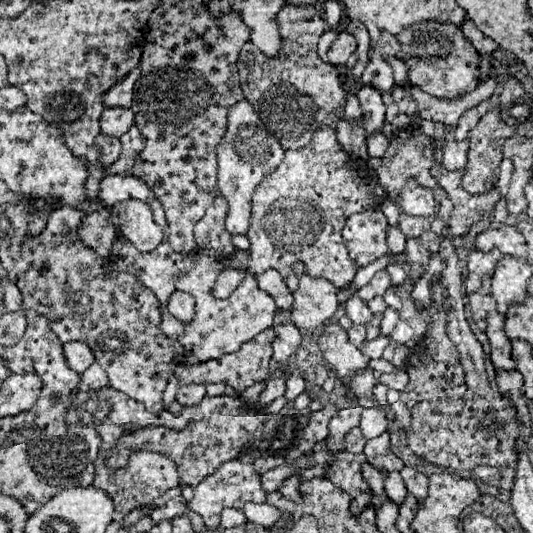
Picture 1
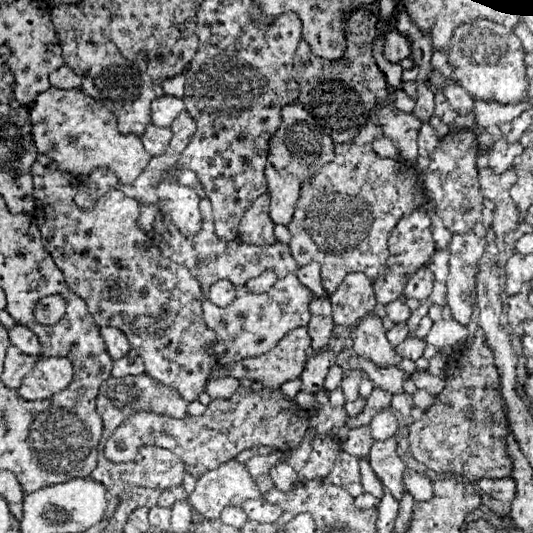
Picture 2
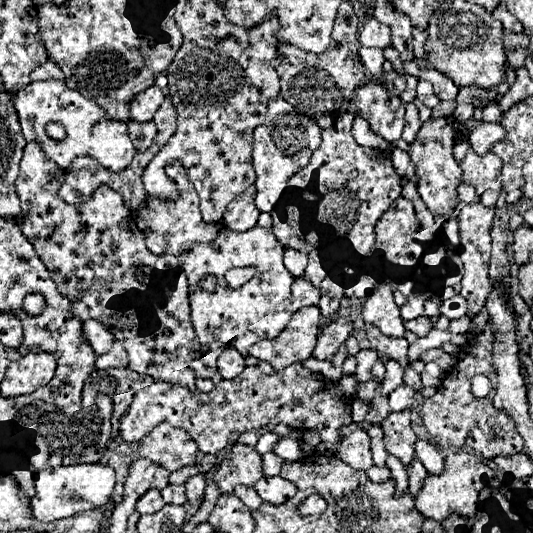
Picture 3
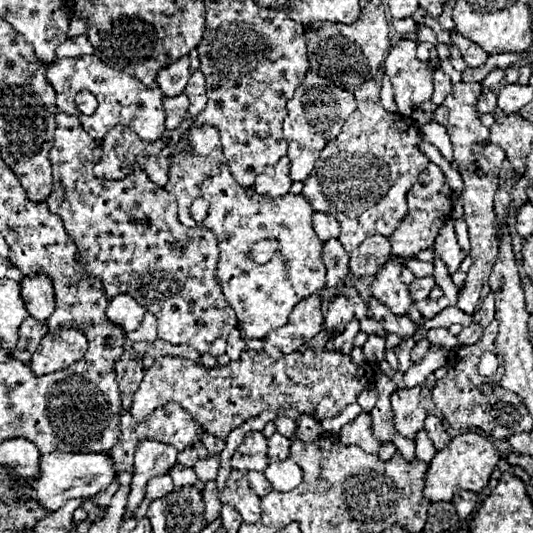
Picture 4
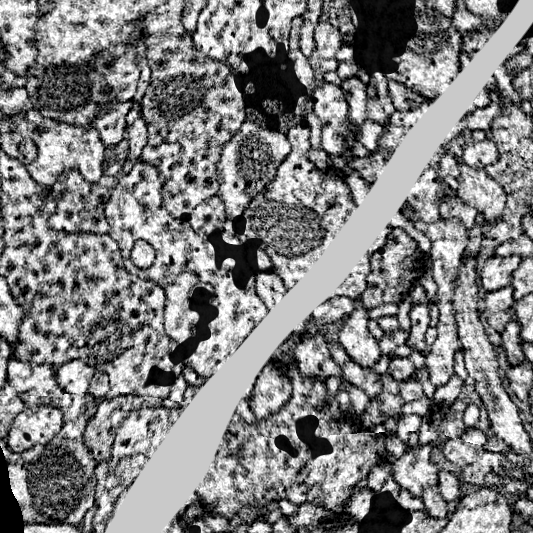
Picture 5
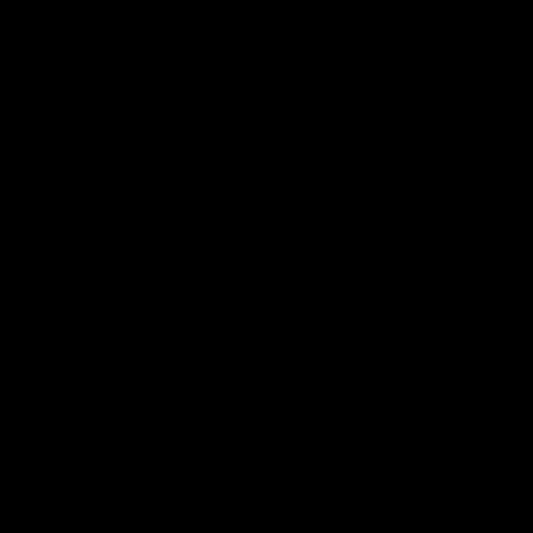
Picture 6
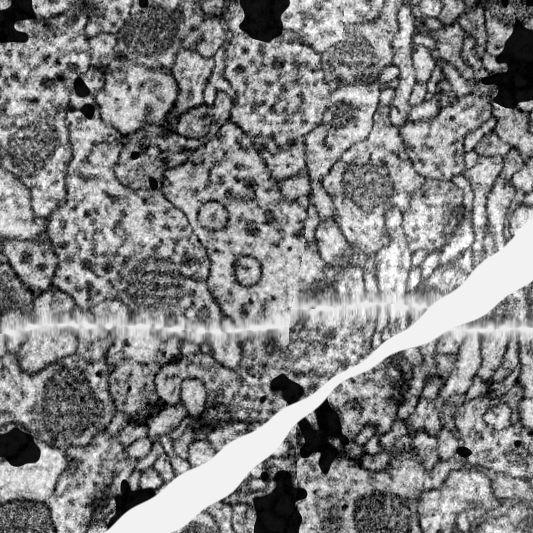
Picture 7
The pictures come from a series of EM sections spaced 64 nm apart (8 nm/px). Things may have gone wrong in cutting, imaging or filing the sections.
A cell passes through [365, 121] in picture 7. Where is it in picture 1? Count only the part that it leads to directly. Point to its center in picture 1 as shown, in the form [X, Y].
[247, 153]

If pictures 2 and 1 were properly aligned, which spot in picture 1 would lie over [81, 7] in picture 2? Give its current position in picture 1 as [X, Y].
[25, 26]

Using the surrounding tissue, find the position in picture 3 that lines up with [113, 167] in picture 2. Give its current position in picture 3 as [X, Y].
[96, 158]

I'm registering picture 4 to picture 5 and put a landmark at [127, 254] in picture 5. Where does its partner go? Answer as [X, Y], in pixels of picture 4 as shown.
[183, 207]

